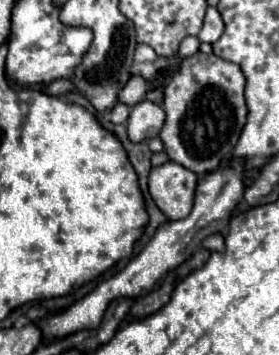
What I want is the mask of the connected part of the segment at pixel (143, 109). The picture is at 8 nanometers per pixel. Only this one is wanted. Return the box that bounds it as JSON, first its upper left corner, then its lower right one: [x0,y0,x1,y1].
[128,100,164,142]

